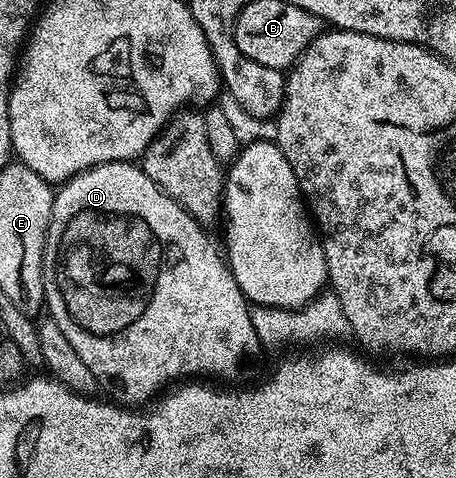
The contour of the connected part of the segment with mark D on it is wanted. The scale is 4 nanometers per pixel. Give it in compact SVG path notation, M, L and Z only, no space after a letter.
M134 161L106 162L100 166L92 166L89 170L82 170L76 178L70 178L55 190L55 203L43 253L45 310L49 317L55 321L57 328L61 328L61 332L65 332L69 344L73 344L77 356L81 356L81 361L89 367L89 372L93 372L100 387L104 391L107 389L112 394L108 395L116 403L128 408L142 407L144 404L150 403L164 388L170 387L180 380L195 380L200 376L207 380L239 378L250 368L251 358L255 358L261 353L259 337L257 332L253 332L251 306L241 292L237 280L233 280L231 270L226 264L220 247L218 250L211 243L211 238L207 234L210 233L198 222L195 222L193 216L189 216L189 212L185 212L172 198L165 196L165 192L161 188L157 188L157 184L153 184L153 180L149 180L149 176L145 176L142 165L136 164Z

